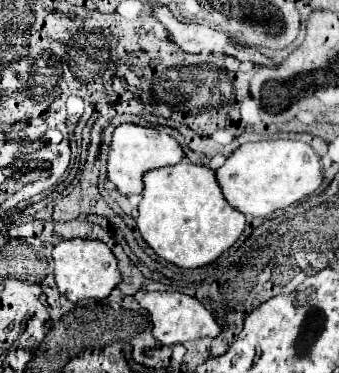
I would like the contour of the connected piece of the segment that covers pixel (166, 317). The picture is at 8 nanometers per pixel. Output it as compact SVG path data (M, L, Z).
M137 292L135 300L149 310L151 314L151 322L153 322L153 336L165 344L165 346L173 346L173 344L183 344L189 340L197 340L203 336L211 336L215 338L221 332L221 326L217 324L213 312L209 312L201 300L187 296L183 292Z

